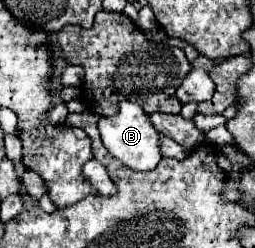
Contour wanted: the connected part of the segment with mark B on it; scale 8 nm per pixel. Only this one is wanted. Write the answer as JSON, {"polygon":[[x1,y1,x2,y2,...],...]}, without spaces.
{"polygon":[[122,102,118,114,100,118,98,130,102,134,102,142,108,148,108,152,132,170,148,172,148,170,154,170,158,166,158,162,162,160,160,134,154,130,154,126,150,122,150,116,134,102]]}

